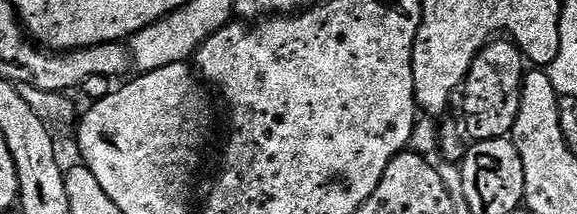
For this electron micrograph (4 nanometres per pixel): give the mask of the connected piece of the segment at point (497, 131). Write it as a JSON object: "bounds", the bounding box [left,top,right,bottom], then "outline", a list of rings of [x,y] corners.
{"bounds":[461,39,524,141],"outline":[[[510,39],[492,41],[473,59],[467,80],[461,86],[461,98],[463,97],[463,117],[467,120],[467,129],[475,141],[492,141],[510,134],[521,107],[524,72],[523,53]]]}

